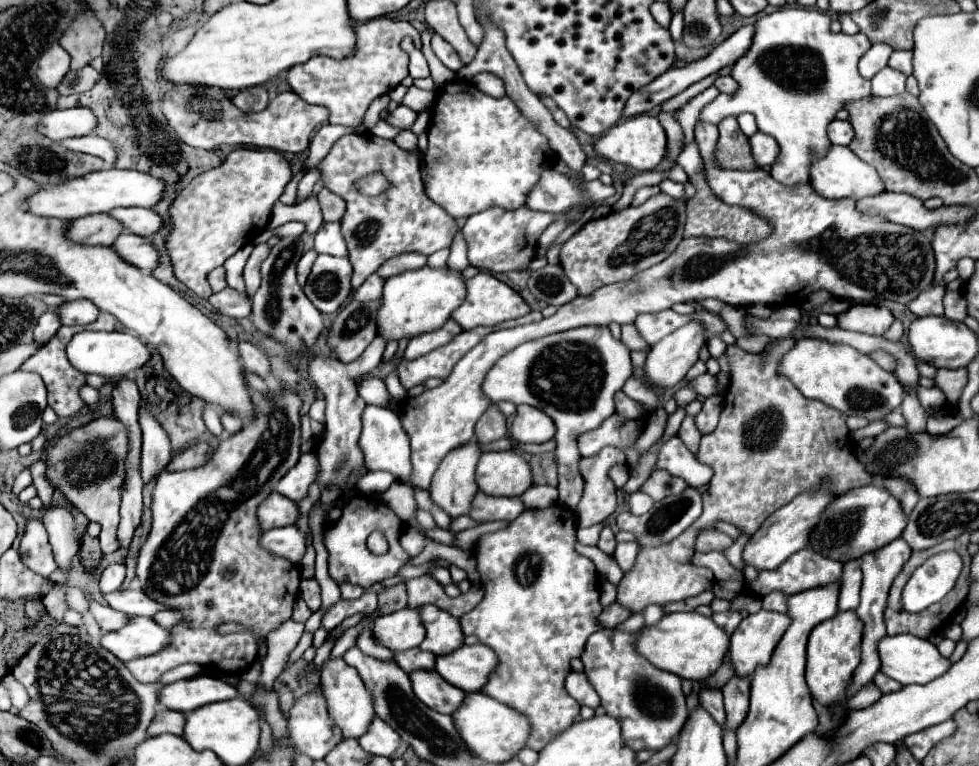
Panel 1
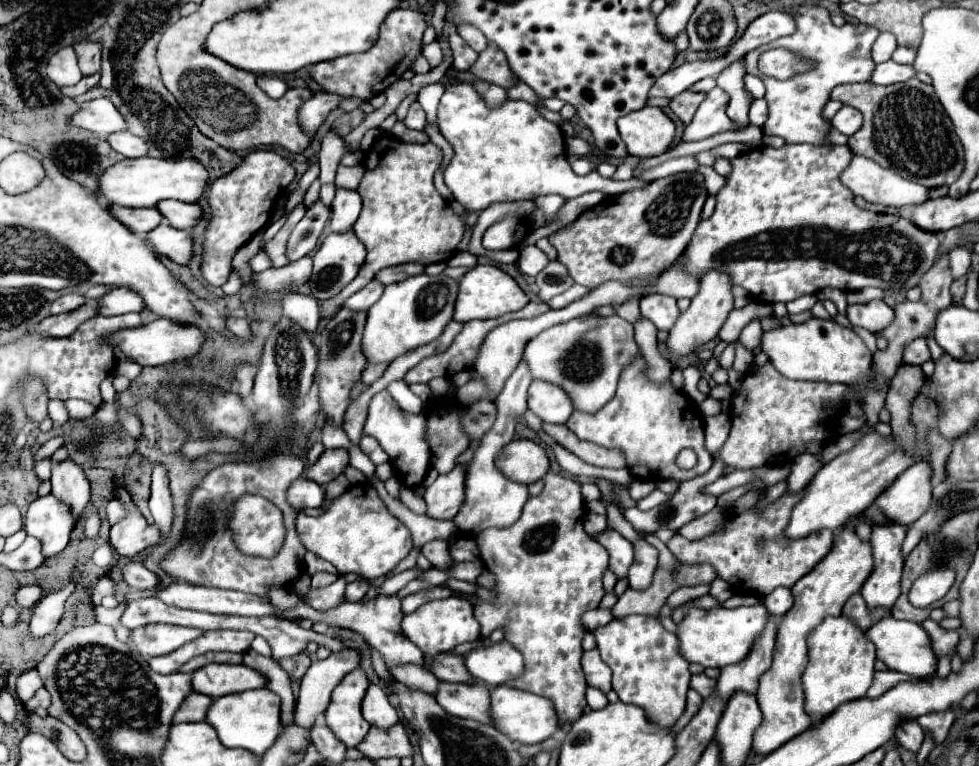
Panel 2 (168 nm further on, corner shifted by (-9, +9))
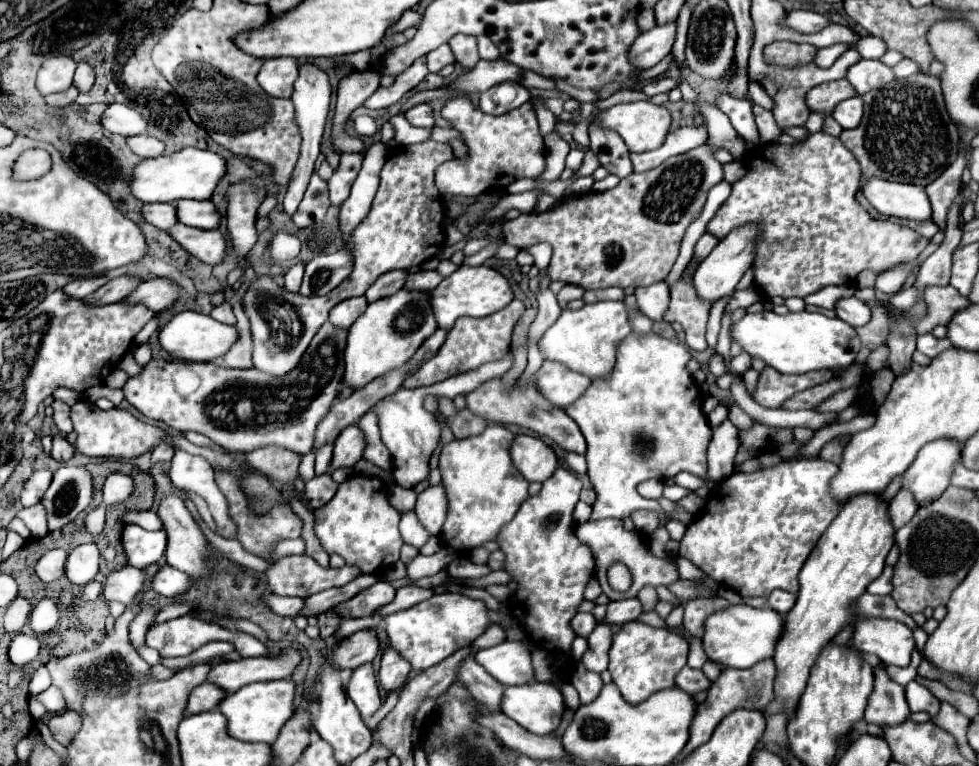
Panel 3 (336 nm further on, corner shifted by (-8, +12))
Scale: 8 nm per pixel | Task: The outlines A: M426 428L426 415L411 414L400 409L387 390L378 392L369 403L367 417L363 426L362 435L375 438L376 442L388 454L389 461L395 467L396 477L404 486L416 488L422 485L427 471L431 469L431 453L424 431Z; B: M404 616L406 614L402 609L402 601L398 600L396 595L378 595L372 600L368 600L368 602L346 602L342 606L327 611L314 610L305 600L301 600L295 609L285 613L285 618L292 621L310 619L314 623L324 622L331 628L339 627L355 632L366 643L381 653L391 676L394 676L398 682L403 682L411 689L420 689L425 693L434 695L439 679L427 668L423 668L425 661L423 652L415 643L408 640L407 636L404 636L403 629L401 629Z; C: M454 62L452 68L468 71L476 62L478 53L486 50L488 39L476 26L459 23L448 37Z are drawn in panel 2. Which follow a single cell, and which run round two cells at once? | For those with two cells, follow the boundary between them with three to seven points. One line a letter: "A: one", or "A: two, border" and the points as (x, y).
A: one
B: two, border (422, 665), (408, 662), (393, 665), (389, 669)
C: two, border (455, 29), (466, 42), (478, 52)

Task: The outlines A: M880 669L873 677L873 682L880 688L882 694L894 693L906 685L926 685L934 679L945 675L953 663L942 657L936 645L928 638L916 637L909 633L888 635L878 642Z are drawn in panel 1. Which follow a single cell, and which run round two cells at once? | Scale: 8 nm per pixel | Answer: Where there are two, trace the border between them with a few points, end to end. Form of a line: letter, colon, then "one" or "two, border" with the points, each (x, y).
A: two, border (879, 672), (883, 672), (893, 678), (902, 686)

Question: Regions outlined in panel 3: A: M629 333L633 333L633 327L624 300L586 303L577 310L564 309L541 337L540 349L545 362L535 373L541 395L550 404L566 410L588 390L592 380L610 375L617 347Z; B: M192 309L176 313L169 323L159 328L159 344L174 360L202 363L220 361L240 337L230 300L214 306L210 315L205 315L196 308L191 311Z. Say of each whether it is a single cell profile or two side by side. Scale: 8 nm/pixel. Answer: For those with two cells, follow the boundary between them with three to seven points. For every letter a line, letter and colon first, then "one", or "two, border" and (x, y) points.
A: two, border (545, 360), (562, 362), (573, 370), (586, 374), (591, 380)
B: two, border (209, 315), (221, 322), (235, 326)

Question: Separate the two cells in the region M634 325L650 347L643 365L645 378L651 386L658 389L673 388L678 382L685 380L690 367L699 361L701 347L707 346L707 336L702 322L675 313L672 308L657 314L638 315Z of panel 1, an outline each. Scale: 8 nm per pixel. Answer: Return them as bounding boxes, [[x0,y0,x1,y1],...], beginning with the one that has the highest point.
[[634,309,690,347],[645,318,707,389]]

